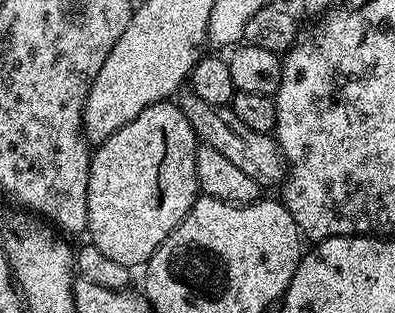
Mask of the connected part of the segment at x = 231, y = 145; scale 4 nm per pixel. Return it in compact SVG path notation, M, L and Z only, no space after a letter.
M190 90L179 93L178 103L182 114L186 114L197 137L203 143L214 146L214 150L222 153L233 166L238 166L238 170L242 170L248 177L254 178L254 182L258 182L261 189L268 190L275 184L276 187L283 185L286 179L284 155L269 133L250 130L250 126L245 126L238 119L238 114L234 114L231 106L214 106L210 102L202 102L202 98L198 98L198 94L194 94Z

